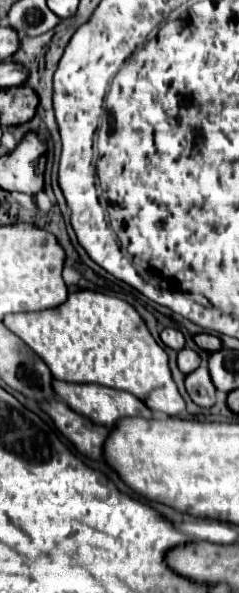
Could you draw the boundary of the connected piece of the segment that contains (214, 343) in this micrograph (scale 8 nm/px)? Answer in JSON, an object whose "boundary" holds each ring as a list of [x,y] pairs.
{"boundary":[[[201,333],[201,335],[195,335],[195,343],[199,349],[207,351],[207,353],[215,353],[219,351],[223,345],[221,345],[221,339],[215,337],[215,335],[207,335],[207,333]]]}

